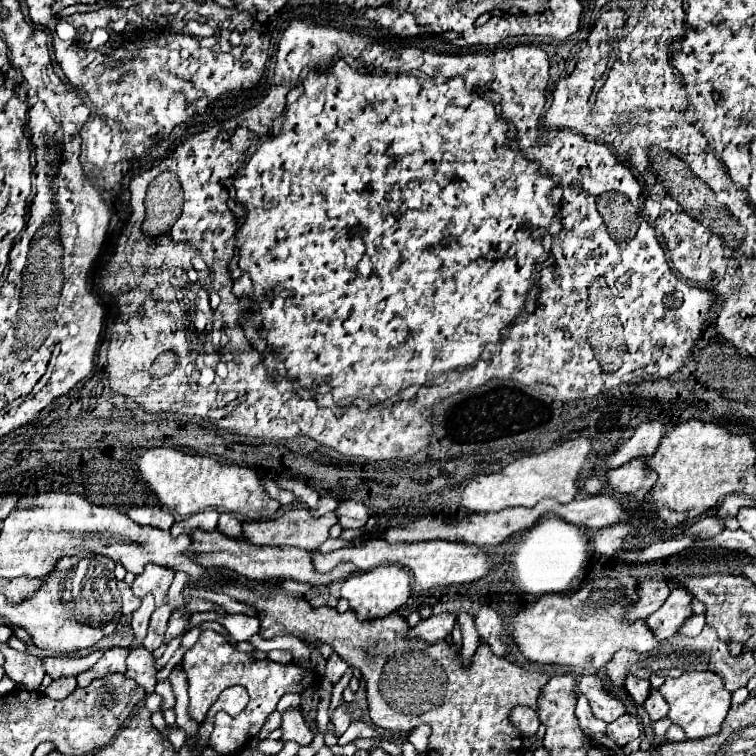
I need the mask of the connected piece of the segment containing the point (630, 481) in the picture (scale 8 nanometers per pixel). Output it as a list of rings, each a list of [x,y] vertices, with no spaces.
[[[636,457],[634,461],[628,461],[626,465],[608,471],[606,479],[612,491],[618,495],[636,495],[628,499],[642,503],[658,479],[656,473],[644,461],[644,457]]]

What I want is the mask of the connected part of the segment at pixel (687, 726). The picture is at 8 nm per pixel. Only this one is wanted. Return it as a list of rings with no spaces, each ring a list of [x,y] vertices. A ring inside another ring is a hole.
[[[686,671],[680,677],[666,677],[658,691],[670,705],[668,719],[686,731],[686,739],[702,739],[718,733],[730,709],[730,691],[724,687],[722,677],[712,671]]]

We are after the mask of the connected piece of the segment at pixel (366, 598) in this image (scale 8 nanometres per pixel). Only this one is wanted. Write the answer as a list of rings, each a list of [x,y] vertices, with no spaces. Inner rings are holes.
[[[380,565],[372,571],[358,571],[352,577],[348,577],[342,585],[342,597],[348,599],[350,609],[358,613],[362,619],[374,619],[374,617],[386,617],[388,613],[402,607],[412,591],[412,581],[408,569],[400,565]]]

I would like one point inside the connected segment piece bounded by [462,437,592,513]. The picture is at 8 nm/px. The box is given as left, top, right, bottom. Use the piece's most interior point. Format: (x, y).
(554, 473)

